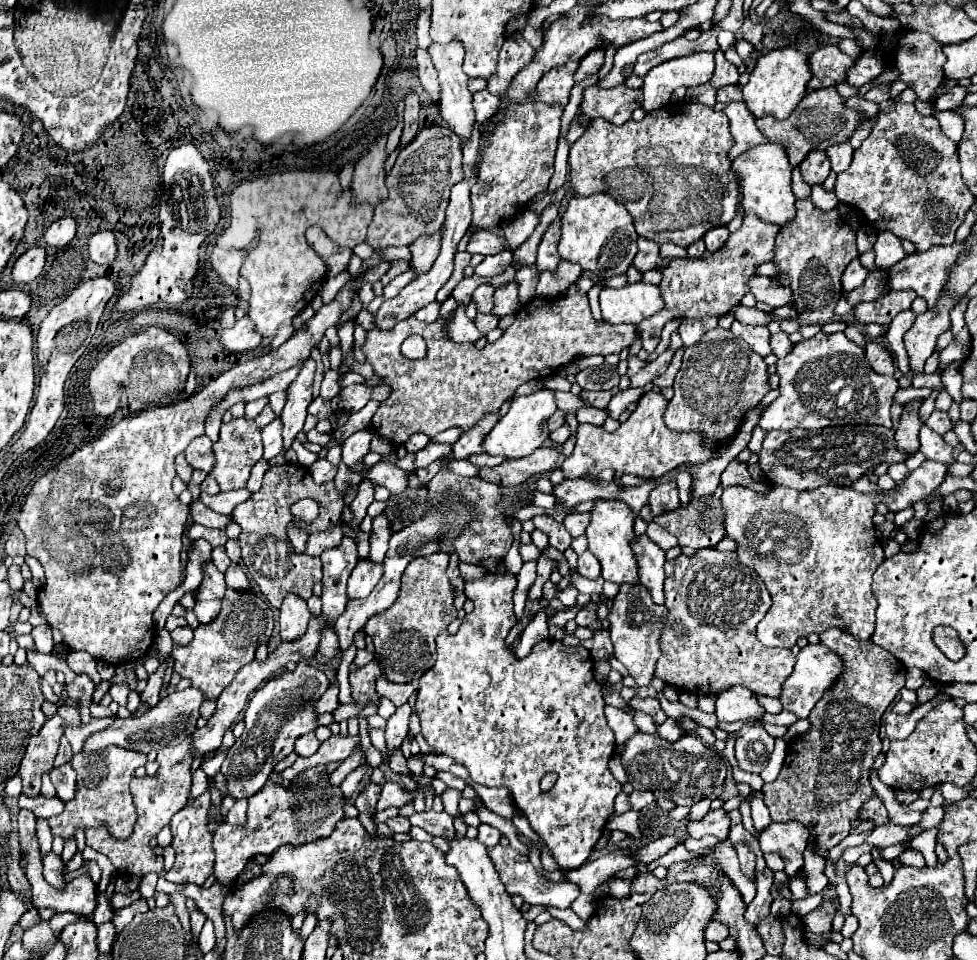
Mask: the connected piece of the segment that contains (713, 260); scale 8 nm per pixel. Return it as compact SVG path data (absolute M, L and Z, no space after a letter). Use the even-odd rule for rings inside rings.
M754 214L744 216L744 224L738 232L730 234L726 244L716 252L704 252L700 258L670 258L668 266L656 268L662 274L662 282L658 284L660 294L664 298L664 308L640 322L642 346L652 352L660 342L660 332L668 320L674 318L702 318L702 316L724 316L730 306L738 304L740 298L748 292L744 286L746 278L754 276L754 266L760 262L770 262L774 236L780 226L772 226L760 222Z

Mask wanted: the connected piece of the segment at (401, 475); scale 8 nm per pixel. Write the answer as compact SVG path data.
M378 462L368 470L366 478L372 478L372 482L376 482L378 486L388 488L392 496L398 496L408 488L410 474L414 474L414 472L400 470L398 466L390 464L390 462Z

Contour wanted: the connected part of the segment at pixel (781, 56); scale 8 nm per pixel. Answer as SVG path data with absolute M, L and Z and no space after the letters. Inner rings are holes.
M794 48L772 50L772 52L768 52L756 60L756 66L750 74L748 84L742 86L744 102L756 118L774 116L776 120L784 120L792 114L792 110L804 98L808 80L810 80L810 68L808 68L808 56L806 54L802 54Z

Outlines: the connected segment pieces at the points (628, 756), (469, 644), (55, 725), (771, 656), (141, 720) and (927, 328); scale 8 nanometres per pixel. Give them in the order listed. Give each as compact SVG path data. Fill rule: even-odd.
M638 732L626 742L622 764L628 774L628 782L636 790L648 790L656 798L668 798L680 806L692 806L698 800L708 798L724 784L726 778L726 762L722 756L692 734L686 734L676 742L668 742L658 734Z
M488 572L486 576L478 578L478 580L472 580L472 582L466 582L466 596L474 602L474 610L472 614L466 614L464 616L464 622L460 626L460 630L450 636L448 632L440 634L436 638L436 646L438 646L438 658L436 658L436 664L420 678L420 690L418 690L418 702L416 702L416 712L418 712L418 718L420 718L420 724L422 724L422 736L424 740L428 742L428 746L436 752L436 754L448 754L452 756L456 762L460 762L468 772L470 772L470 778L478 784L484 784L484 786L506 786L514 798L514 804L518 810L522 810L522 814L528 818L532 830L540 836L542 844L546 848L550 848L556 864L562 868L562 870L572 870L572 868L580 868L590 852L594 850L594 844L596 840L602 836L602 828L606 824L606 818L608 814L614 812L614 796L622 790L622 786L616 782L616 778L612 776L610 768L608 768L608 760L612 758L614 754L614 734L612 730L608 728L606 724L606 718L604 718L604 698L602 698L602 686L594 680L594 664L590 660L590 652L584 648L584 646L564 646L562 642L558 640L542 640L538 642L534 648L532 648L532 654L518 660L514 656L514 652L510 650L510 646L504 644L504 638L506 634L510 632L510 628L516 624L516 616L514 616L514 608L512 608L512 594L514 594L514 586L516 586L516 578L514 574L510 572ZM544 772L556 772L558 774L558 780L556 780L556 786L552 786L548 792L542 792L538 788L538 780L542 778Z
M54 716L54 718L46 720L46 724L40 728L40 732L30 738L26 754L18 768L18 776L22 778L22 794L32 796L32 798L40 794L42 774L46 774L54 768L58 740L62 736L62 730L60 730L62 724L64 724L64 720L60 716Z
M714 548L698 550L692 558L678 556L676 560L666 560L666 606L668 606L668 624L662 634L662 656L656 662L656 678L662 678L666 684L676 686L684 692L694 694L716 694L728 686L740 684L756 694L778 698L782 682L790 676L794 668L794 654L785 648L766 648L756 638L756 626L764 618L770 606L770 594L766 586L748 570L736 562L734 552L718 552Z
M186 688L182 692L172 692L166 698L162 698L152 710L148 710L146 714L138 716L138 718L118 718L112 726L94 732L86 738L84 746L82 746L82 754L92 754L108 744L116 744L122 748L130 748L130 750L140 750L144 754L148 754L150 750L160 750L164 746L174 746L176 742L182 742L182 738L186 738L188 734L192 734L196 730L196 720L200 718L200 704L204 700L204 694L200 694L196 688Z
M946 288L940 292L934 308L918 314L912 328L904 334L904 346L910 358L910 368L918 374L924 372L924 362L934 352L936 340L942 332L950 330L950 310L960 302L960 296L952 296Z

